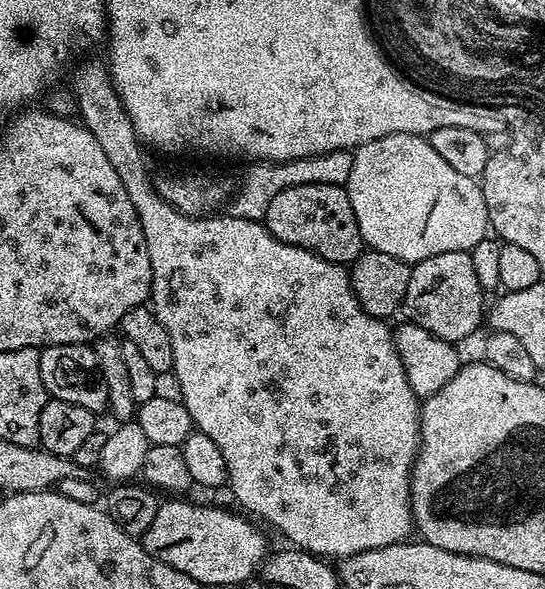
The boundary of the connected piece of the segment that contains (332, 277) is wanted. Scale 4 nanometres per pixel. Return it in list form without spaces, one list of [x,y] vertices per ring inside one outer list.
[[[86,64],[83,68],[76,69],[72,96],[76,101],[76,112],[79,112],[77,115],[81,123],[94,135],[96,142],[100,142],[104,154],[108,154],[108,162],[112,162],[116,174],[120,174],[120,182],[124,182],[124,190],[128,190],[132,206],[136,206],[136,214],[144,230],[144,242],[148,242],[148,262],[152,262],[149,307],[156,314],[160,326],[168,330],[168,338],[172,338],[173,373],[180,382],[182,404],[188,414],[192,414],[195,429],[212,438],[220,448],[227,466],[228,487],[238,499],[237,507],[247,508],[242,510],[259,521],[267,520],[280,535],[290,539],[287,541],[293,547],[310,552],[313,556],[345,558],[364,550],[403,543],[409,537],[406,535],[415,531],[414,515],[410,509],[410,471],[414,468],[414,459],[418,456],[420,447],[422,413],[420,397],[414,393],[412,386],[408,386],[408,374],[404,374],[400,354],[394,345],[391,325],[386,325],[389,323],[383,317],[368,314],[362,308],[352,290],[350,273],[343,265],[328,262],[315,252],[309,252],[300,246],[280,242],[280,238],[266,229],[265,223],[257,220],[229,214],[189,216],[171,206],[158,192],[155,181],[150,181],[150,172],[146,169],[147,153],[134,132],[128,110],[124,110],[124,102],[120,102],[120,94],[112,82],[109,67]]]

